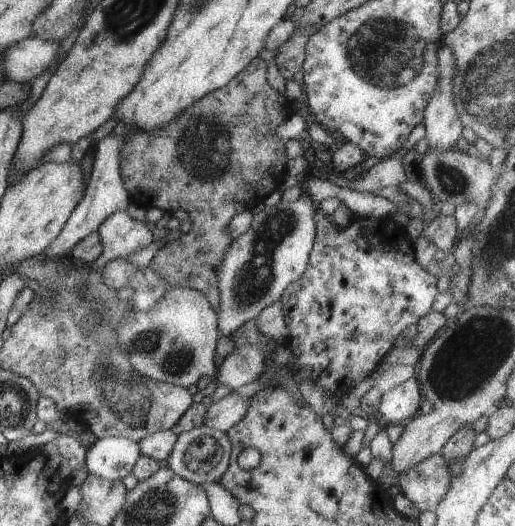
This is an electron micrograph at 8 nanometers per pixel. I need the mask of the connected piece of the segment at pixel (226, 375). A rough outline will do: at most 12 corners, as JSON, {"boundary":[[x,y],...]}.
{"boundary":[[259,346],[236,347],[214,382],[236,390],[269,366]]}

